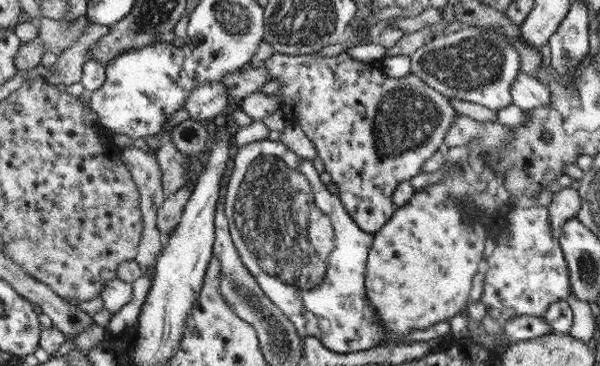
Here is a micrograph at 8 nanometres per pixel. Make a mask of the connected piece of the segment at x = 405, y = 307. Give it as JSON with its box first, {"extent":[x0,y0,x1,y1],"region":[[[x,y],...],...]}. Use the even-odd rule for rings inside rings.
{"extent":[365,163,497,346],"region":[[[456,163],[441,182],[415,189],[412,198],[393,212],[385,226],[372,234],[373,241],[365,270],[365,287],[369,306],[377,310],[377,317],[385,326],[386,333],[377,346],[404,345],[405,336],[412,329],[425,329],[461,314],[467,306],[473,278],[478,273],[478,264],[484,258],[486,250],[486,231],[483,222],[480,222],[482,213],[492,211],[497,201],[493,186],[489,186],[480,176],[474,182],[468,182],[466,172]],[[461,202],[474,206],[476,211],[465,212]]]}

